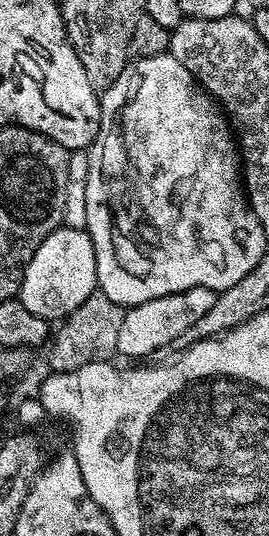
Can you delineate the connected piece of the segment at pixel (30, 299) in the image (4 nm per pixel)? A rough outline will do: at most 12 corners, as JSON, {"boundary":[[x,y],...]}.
{"boundary":[[60,226],[37,246],[17,298],[59,322],[96,292],[86,228]]}

